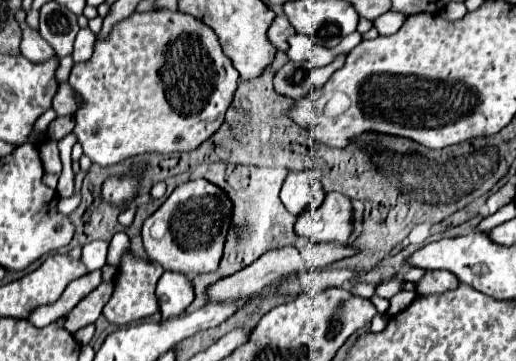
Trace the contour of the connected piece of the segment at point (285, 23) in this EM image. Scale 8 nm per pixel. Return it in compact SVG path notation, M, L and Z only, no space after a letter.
M275 17L269 31L267 33L273 33L273 37L269 37L269 41L273 45L277 45L279 51L287 51L287 37L291 37L295 33L293 25L289 25L289 19L287 17Z

